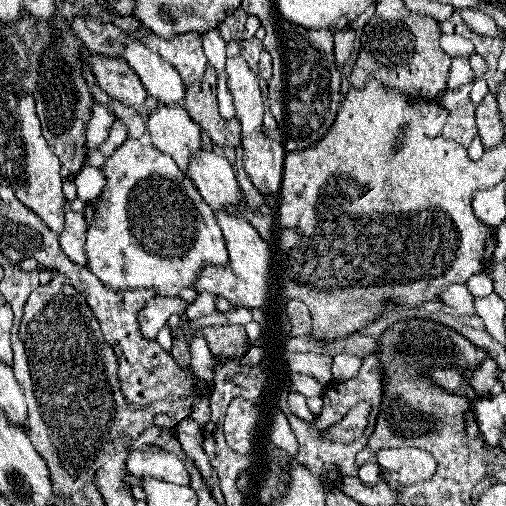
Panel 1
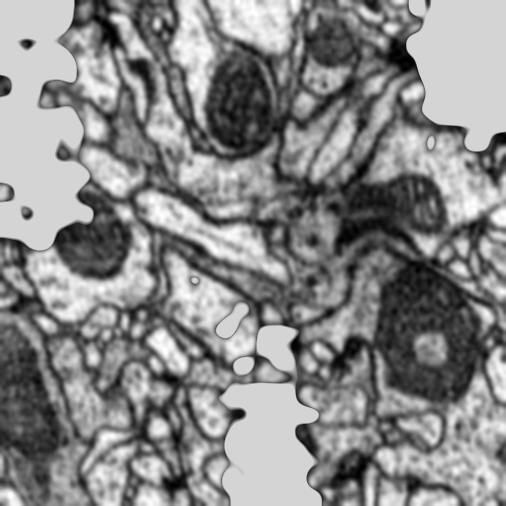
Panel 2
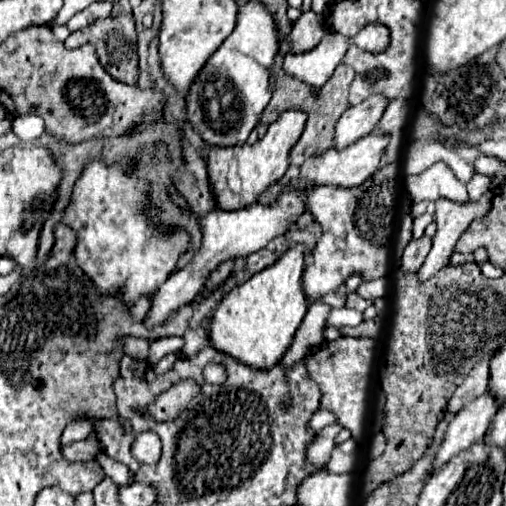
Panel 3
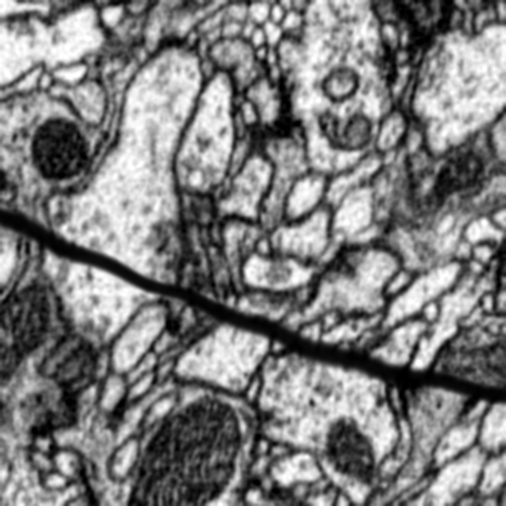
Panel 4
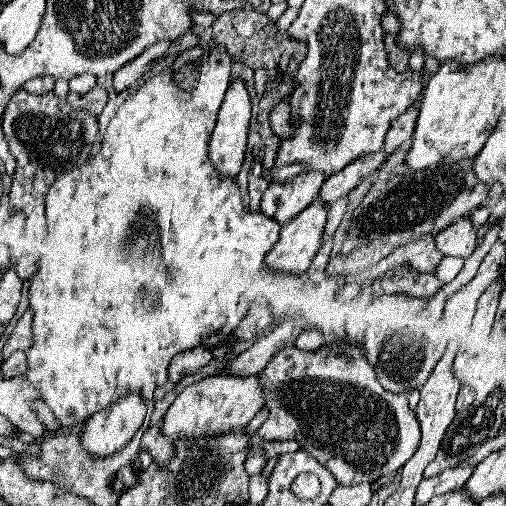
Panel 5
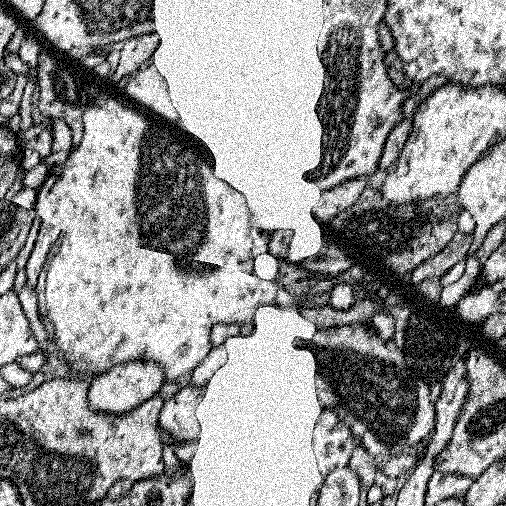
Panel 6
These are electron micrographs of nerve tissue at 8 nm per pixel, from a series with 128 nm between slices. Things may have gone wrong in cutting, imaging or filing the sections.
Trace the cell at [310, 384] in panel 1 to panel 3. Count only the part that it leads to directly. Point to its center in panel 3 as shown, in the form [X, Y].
[168, 345]

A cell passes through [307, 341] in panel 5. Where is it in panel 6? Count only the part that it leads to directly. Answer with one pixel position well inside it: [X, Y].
[342, 299]

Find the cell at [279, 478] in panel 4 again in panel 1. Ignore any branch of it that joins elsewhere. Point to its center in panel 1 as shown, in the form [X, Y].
[164, 466]

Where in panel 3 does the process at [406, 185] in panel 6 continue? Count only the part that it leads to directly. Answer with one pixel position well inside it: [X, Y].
[455, 19]

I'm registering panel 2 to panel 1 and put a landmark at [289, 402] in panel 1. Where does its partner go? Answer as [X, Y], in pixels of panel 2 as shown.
[306, 380]

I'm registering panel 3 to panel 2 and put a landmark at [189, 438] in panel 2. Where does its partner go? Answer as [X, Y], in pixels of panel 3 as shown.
[318, 426]

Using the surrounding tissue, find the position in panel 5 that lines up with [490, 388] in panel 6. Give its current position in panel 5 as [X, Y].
[462, 404]

